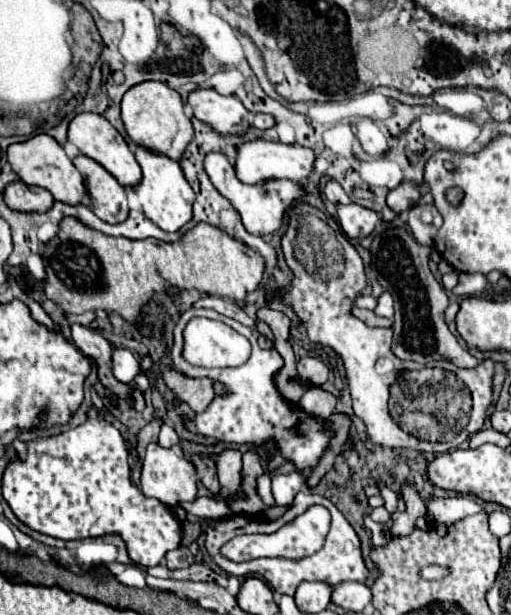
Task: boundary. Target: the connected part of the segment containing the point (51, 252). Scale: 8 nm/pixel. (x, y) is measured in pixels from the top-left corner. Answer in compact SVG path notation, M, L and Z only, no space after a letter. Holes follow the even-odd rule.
M64 218L54 240L44 244L42 258L46 266L46 296L56 302L66 314L84 314L88 310L106 310L120 314L134 324L144 338L152 336L152 328L140 322L142 306L154 292L198 290L204 294L218 294L236 304L244 302L246 294L254 292L264 274L264 258L250 250L244 242L230 238L212 224L200 222L186 234L186 242L158 242L154 238L128 240L114 238L92 228L86 228L74 218ZM192 242L192 252L188 244Z

